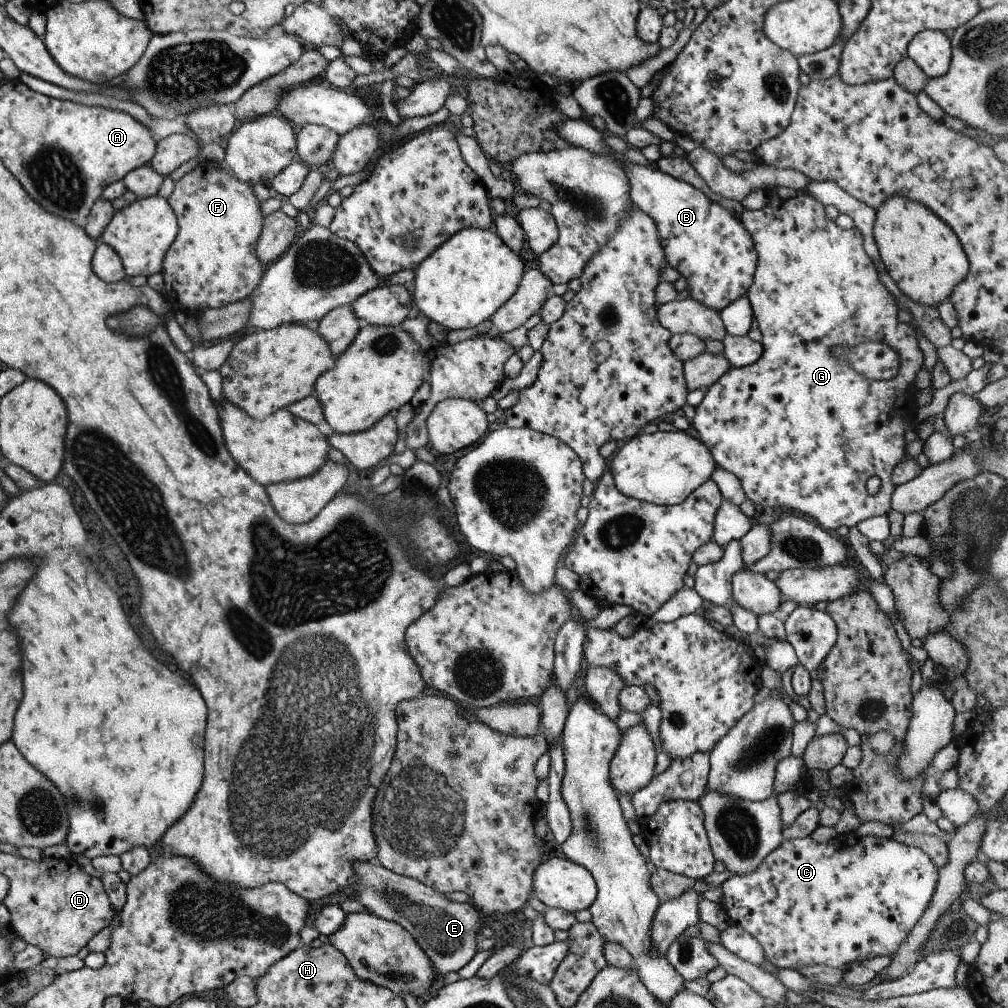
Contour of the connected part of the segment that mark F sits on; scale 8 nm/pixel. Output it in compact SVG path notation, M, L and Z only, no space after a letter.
M198 161L196 168L175 182L167 202L176 214L179 232L162 262L166 288L174 290L184 310L200 314L206 309L220 309L246 299L260 284L264 268L256 258L256 242L262 233L264 216L253 186L240 182L223 164Z

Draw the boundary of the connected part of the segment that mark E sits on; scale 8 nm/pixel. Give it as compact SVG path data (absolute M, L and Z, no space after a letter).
M377 861L354 862L352 868L358 876L358 882L352 888L358 891L356 900L361 902L370 912L382 919L400 924L406 932L410 932L416 944L430 958L434 969L446 975L449 972L458 973L464 966L464 958L476 955L476 937L478 929L478 910L468 903L450 902L444 894L436 893L430 886L389 872Z

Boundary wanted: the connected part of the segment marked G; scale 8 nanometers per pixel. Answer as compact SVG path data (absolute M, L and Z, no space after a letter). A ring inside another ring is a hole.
M774 186L771 190L774 190L774 194L772 194L772 198L769 199L765 209L754 211L744 209L740 218L742 226L752 236L754 248L756 248L756 272L754 272L754 280L752 280L750 288L748 288L747 297L752 311L754 311L754 317L758 320L763 354L754 365L732 367L724 376L720 376L716 383L706 390L702 402L694 407L695 416L690 423L694 425L696 432L698 432L700 442L706 444L708 450L712 452L712 458L714 458L717 466L734 474L740 480L745 496L752 501L756 508L787 508L788 512L806 516L824 531L834 533L840 526L856 526L858 522L867 518L887 515L892 509L890 498L892 498L894 488L896 488L894 482L892 482L892 470L894 470L894 466L904 460L904 454L906 454L907 444L904 432L907 429L914 428L910 424L910 420L906 419L915 413L915 407L912 405L913 393L918 389L914 385L914 380L916 380L918 370L922 370L924 356L920 346L918 346L918 338L916 338L914 328L898 320L899 310L896 302L894 302L896 293L892 286L880 282L877 268L864 250L864 238L862 238L860 230L855 228L842 230L842 228L836 226L834 220L830 220L826 216L824 204L814 200L809 193L804 194L804 192L782 186ZM868 340L884 342L898 352L899 374L897 376L886 381L868 380L868 378L860 376L850 364L846 364L844 358L838 358L838 356L832 354L834 346L856 346L856 344L862 344L862 342L868 342ZM872 476L878 476L881 480L880 492L874 497L866 492L866 482Z

